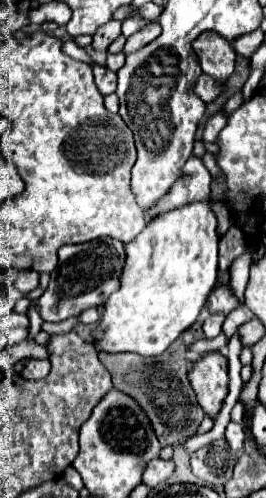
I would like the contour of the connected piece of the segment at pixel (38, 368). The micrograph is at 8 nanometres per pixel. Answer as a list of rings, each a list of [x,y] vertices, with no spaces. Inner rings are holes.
[[[27,360],[25,368],[23,368],[23,378],[41,380],[49,374],[49,370],[51,370],[49,360]]]

